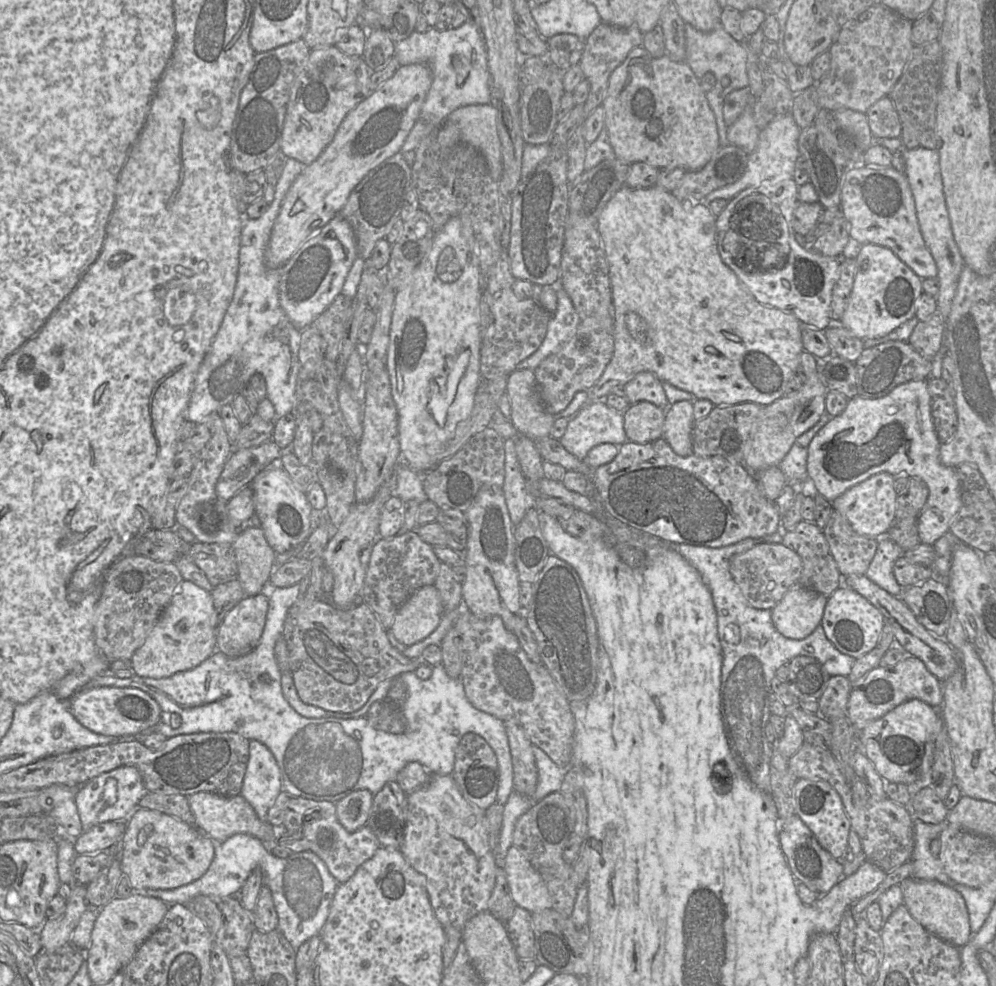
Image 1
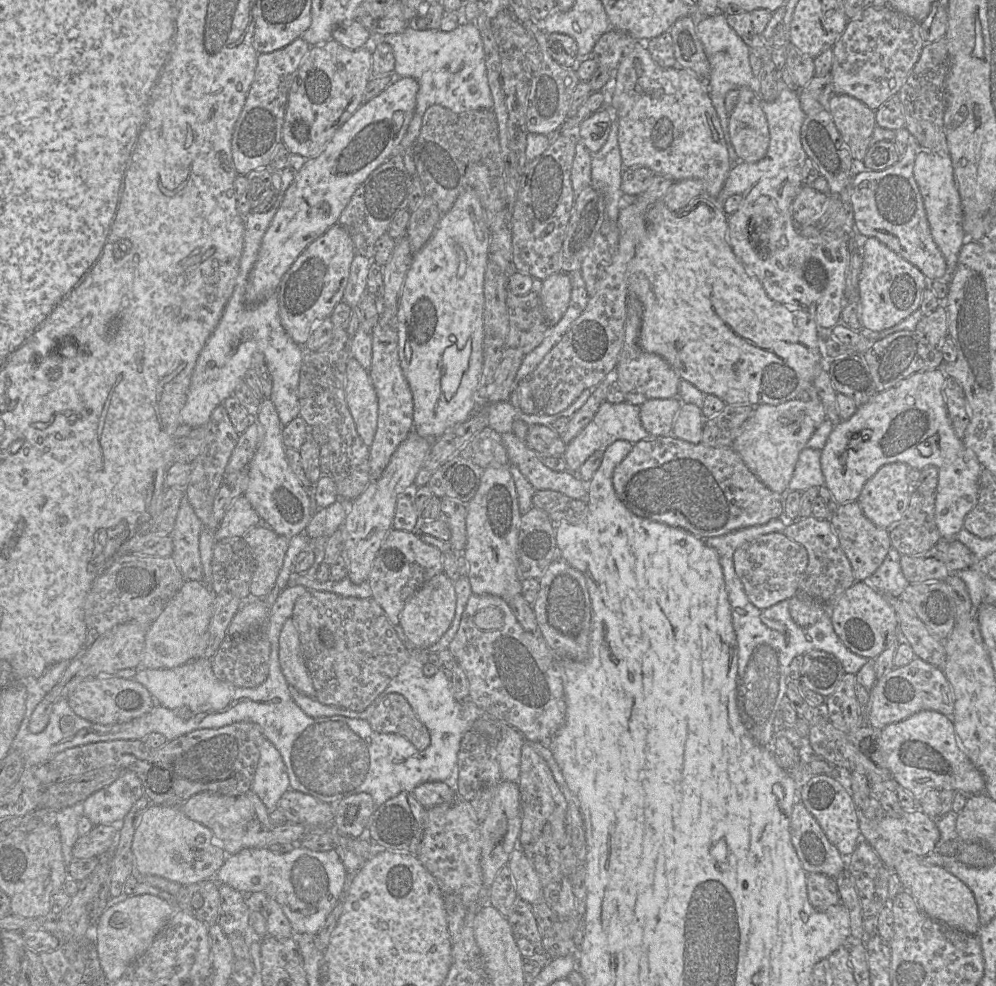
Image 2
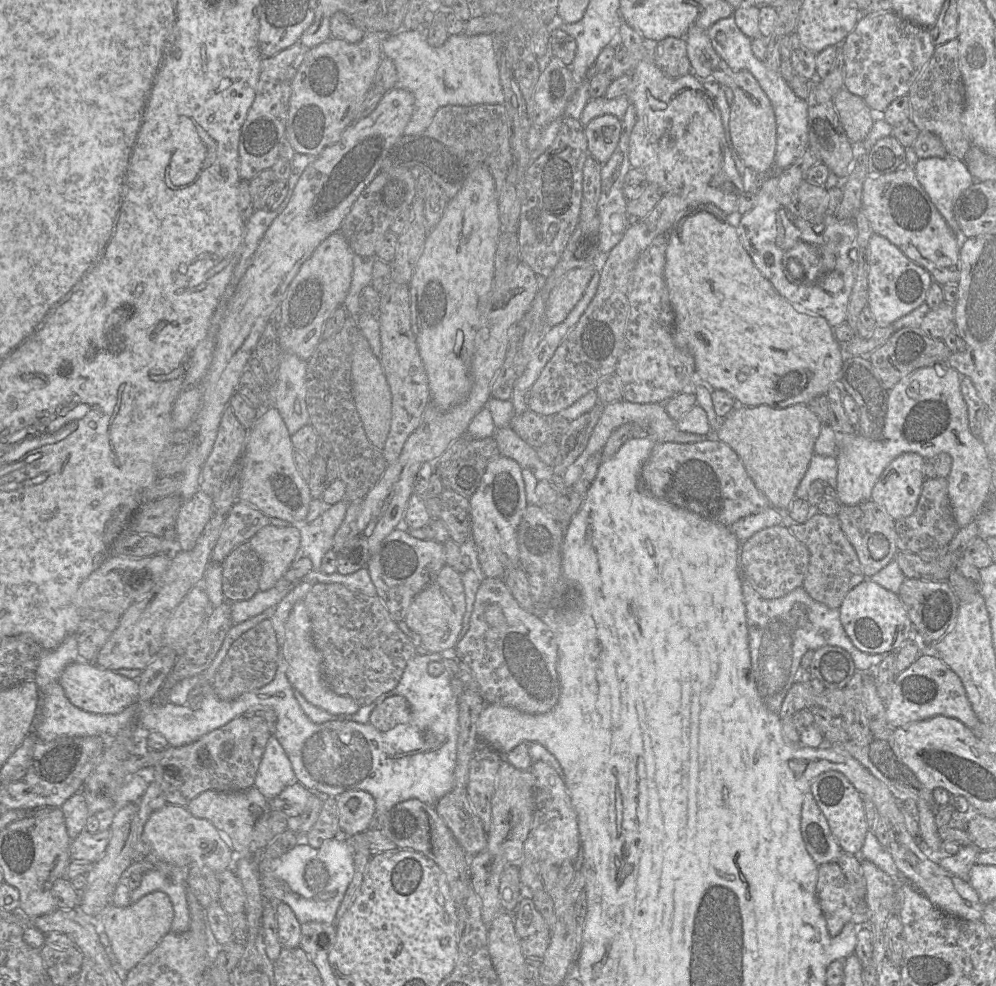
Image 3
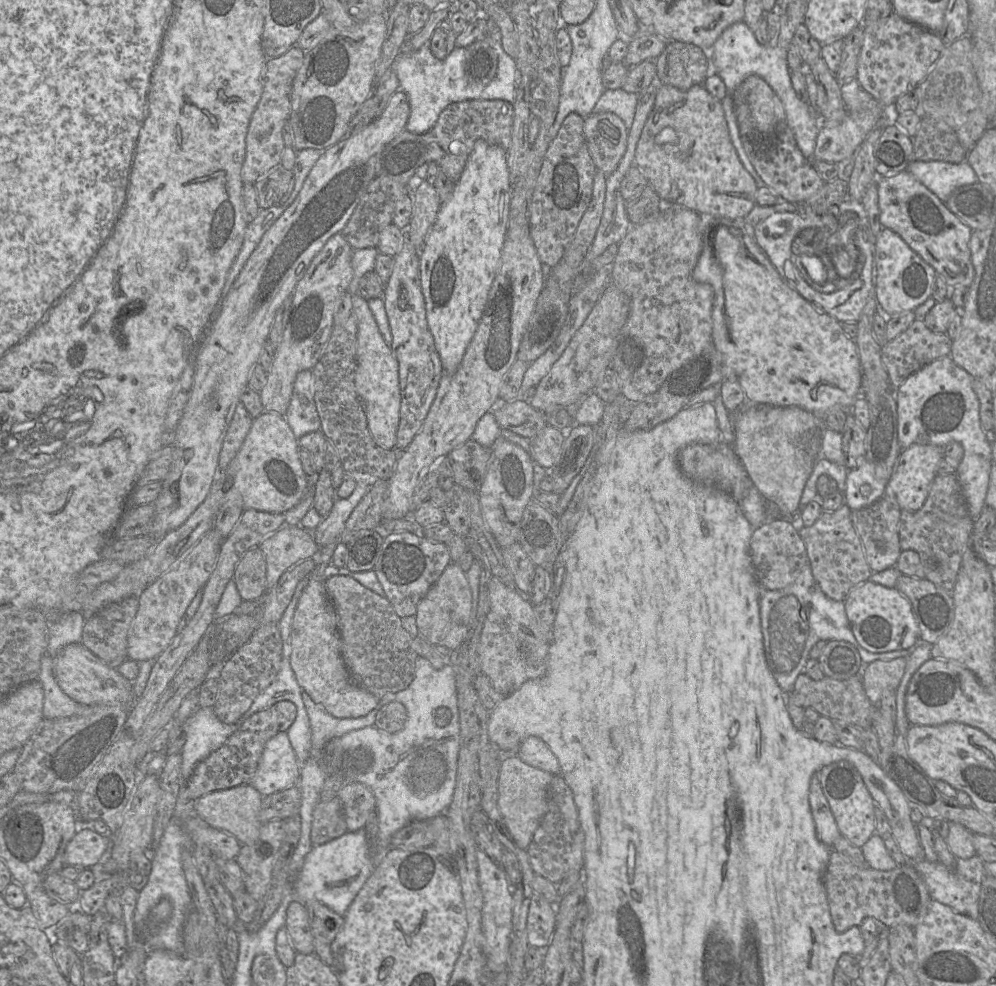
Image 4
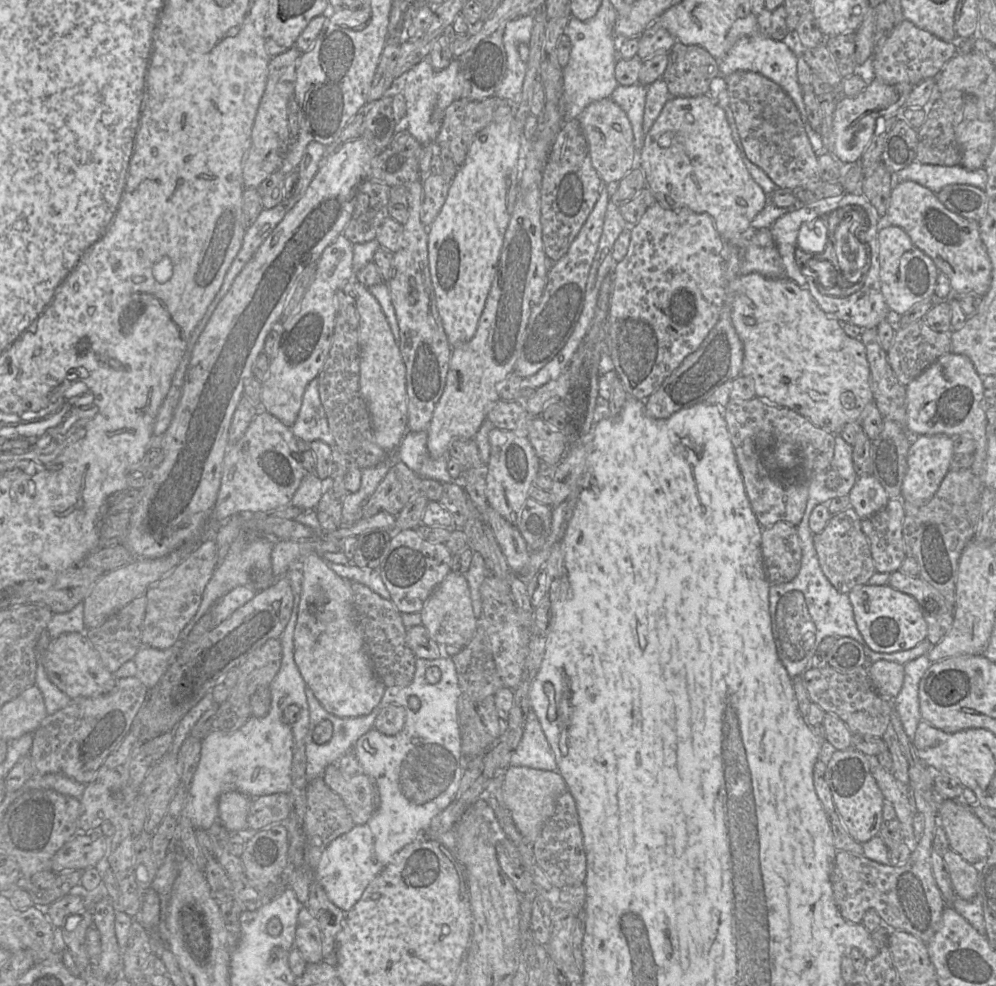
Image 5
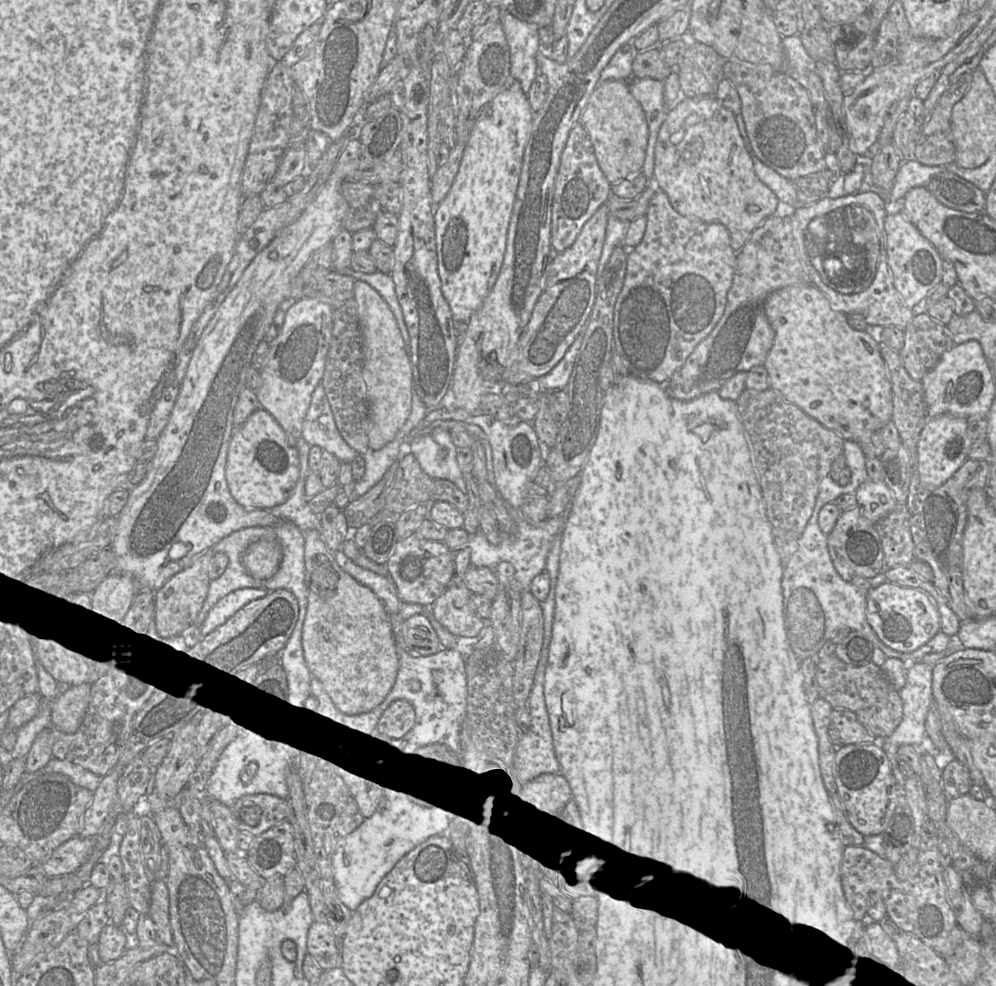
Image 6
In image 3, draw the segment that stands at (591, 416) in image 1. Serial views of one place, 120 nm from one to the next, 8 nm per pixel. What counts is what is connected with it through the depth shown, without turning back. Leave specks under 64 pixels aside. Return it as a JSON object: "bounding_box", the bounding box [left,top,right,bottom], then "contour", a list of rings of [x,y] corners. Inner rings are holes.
{"bounding_box":[563,399,709,489],"contour":[[[621,399],[616,402],[608,403],[604,405],[600,419],[598,420],[597,424],[595,425],[591,436],[589,438],[588,444],[584,451],[579,455],[579,457],[567,468],[564,476],[563,476],[563,482],[564,482],[564,487],[567,489],[571,489],[574,484],[577,482],[579,477],[581,476],[584,467],[589,460],[589,458],[594,455],[595,453],[601,452],[603,446],[609,439],[610,435],[612,432],[618,428],[619,426],[626,424],[626,423],[636,423],[643,427],[645,430],[645,434],[649,437],[651,437],[653,440],[658,442],[678,442],[678,443],[693,443],[693,442],[699,442],[701,441],[704,437],[709,437],[709,436],[700,436],[697,434],[693,433],[688,433],[688,432],[682,432],[677,429],[676,427],[676,422],[673,421],[668,414],[666,413],[664,406],[662,403],[645,403],[645,404],[640,404],[640,403],[632,403],[627,400]]]}

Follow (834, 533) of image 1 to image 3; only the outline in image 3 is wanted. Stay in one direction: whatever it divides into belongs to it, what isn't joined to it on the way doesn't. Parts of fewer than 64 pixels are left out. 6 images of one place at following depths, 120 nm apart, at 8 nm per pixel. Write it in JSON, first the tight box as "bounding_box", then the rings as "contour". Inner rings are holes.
{"bounding_box":[836,500,898,578],"contour":[[[872,500],[856,505],[841,505],[836,516],[843,533],[858,556],[866,578],[876,574],[896,557],[898,549],[895,520],[880,505]]]}

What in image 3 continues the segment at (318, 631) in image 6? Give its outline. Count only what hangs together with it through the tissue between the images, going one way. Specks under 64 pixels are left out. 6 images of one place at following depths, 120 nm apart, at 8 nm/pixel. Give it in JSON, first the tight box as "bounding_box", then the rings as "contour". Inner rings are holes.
{"bounding_box":[284,600,361,715],"contour":[[[303,600],[292,607],[285,625],[284,657],[287,662],[286,675],[293,688],[316,707],[333,715],[355,714],[361,706],[348,696],[340,696],[325,683],[321,673],[321,655],[311,636],[311,622]]]}

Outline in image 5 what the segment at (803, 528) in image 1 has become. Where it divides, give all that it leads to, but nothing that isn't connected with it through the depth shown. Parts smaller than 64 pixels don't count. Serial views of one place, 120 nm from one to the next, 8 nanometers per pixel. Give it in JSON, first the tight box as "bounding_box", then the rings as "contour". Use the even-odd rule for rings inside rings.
{"bounding_box":[813,506,876,594],"contour":[[[852,506],[832,515],[825,528],[813,535],[813,544],[821,570],[841,593],[848,594],[854,588],[868,583],[876,572],[869,540],[861,529],[861,518]]]}

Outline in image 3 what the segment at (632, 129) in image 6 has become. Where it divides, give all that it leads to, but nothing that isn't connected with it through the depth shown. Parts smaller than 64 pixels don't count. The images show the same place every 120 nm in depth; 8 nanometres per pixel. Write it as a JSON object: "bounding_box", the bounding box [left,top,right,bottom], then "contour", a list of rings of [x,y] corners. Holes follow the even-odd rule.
{"bounding_box":[584,115,621,164],"contour":[[[602,115],[589,122],[584,131],[589,155],[600,164],[605,164],[618,145],[621,120],[614,115]]]}

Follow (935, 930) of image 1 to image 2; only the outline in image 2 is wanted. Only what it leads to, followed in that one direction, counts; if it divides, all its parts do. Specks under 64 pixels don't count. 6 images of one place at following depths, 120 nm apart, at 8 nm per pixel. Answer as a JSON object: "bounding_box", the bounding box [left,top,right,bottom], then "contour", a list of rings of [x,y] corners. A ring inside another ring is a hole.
{"bounding_box":[887,848,980,934],"contour":[[[902,848],[890,851],[892,867],[887,868],[896,872],[902,887],[908,891],[920,908],[930,917],[968,934],[978,934],[980,929],[977,903],[969,887],[947,869],[929,865],[921,857]]]}

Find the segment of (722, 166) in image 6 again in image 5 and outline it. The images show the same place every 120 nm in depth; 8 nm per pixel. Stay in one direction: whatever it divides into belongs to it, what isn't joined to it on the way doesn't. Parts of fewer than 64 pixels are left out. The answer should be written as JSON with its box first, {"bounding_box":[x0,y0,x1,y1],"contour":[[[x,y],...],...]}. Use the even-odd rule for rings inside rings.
{"bounding_box":[639,94,768,242],"contour":[[[708,94],[671,97],[665,103],[645,135],[639,167],[645,175],[647,187],[663,208],[690,209],[710,215],[723,242],[726,238],[742,236],[749,230],[751,221],[768,203],[768,195],[752,178],[741,158],[724,109],[715,104]]]}

